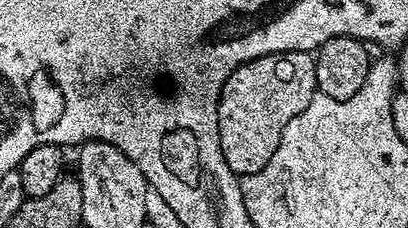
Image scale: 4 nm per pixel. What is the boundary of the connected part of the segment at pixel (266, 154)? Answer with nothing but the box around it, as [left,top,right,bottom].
[217,50,318,176]

